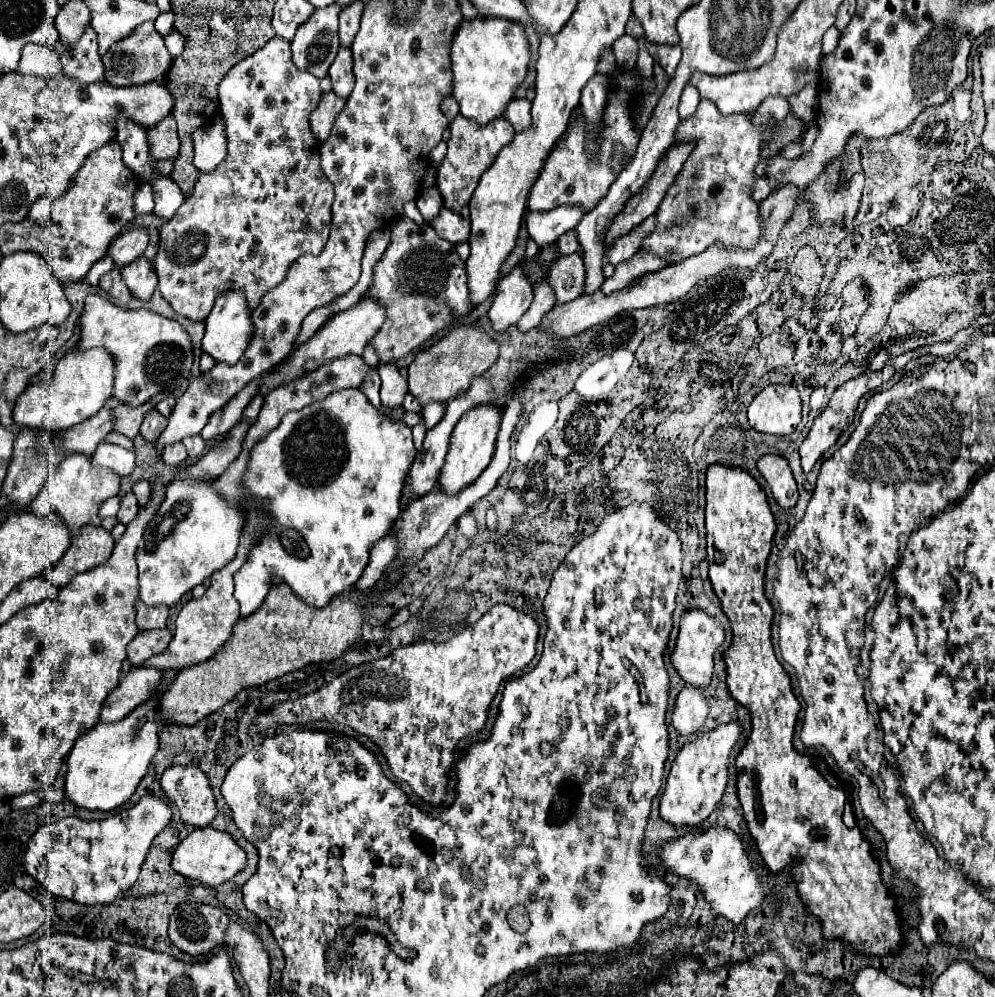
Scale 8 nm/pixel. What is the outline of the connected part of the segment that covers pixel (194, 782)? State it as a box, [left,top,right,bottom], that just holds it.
[161,767,217,827]

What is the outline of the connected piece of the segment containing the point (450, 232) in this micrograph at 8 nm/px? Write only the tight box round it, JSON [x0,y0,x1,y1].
[431,209,471,245]

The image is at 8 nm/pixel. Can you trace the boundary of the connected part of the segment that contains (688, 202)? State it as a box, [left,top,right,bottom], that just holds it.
[639,101,779,263]

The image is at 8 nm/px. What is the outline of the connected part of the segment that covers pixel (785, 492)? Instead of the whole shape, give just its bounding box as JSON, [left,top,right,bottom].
[757,455,797,509]

